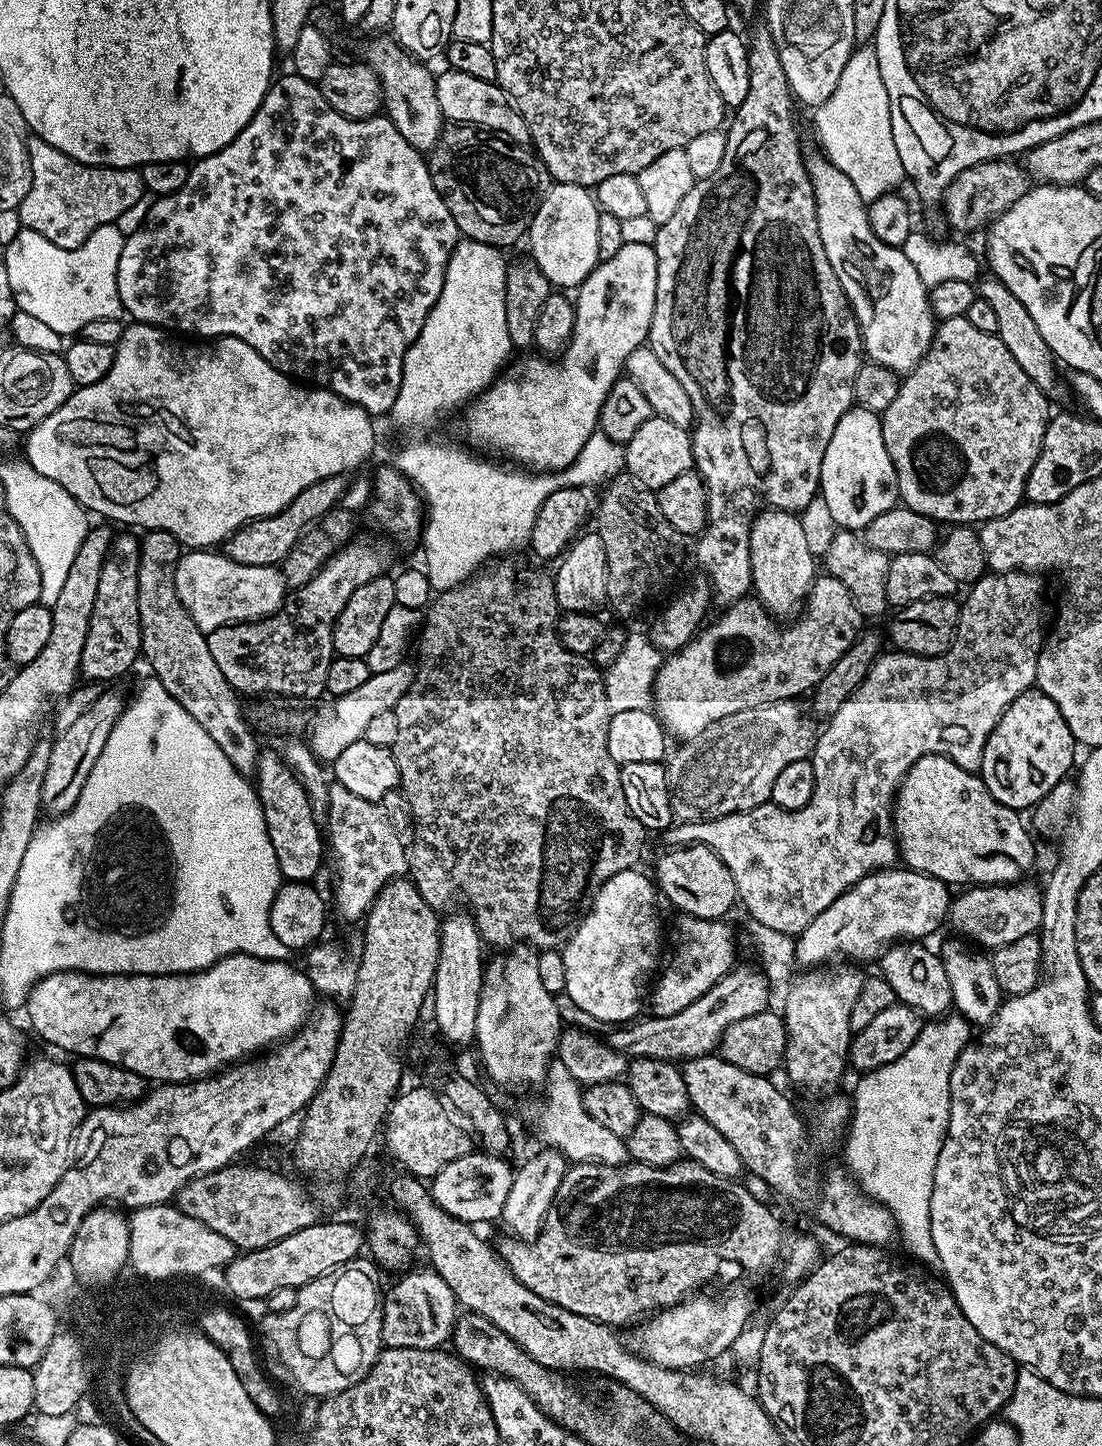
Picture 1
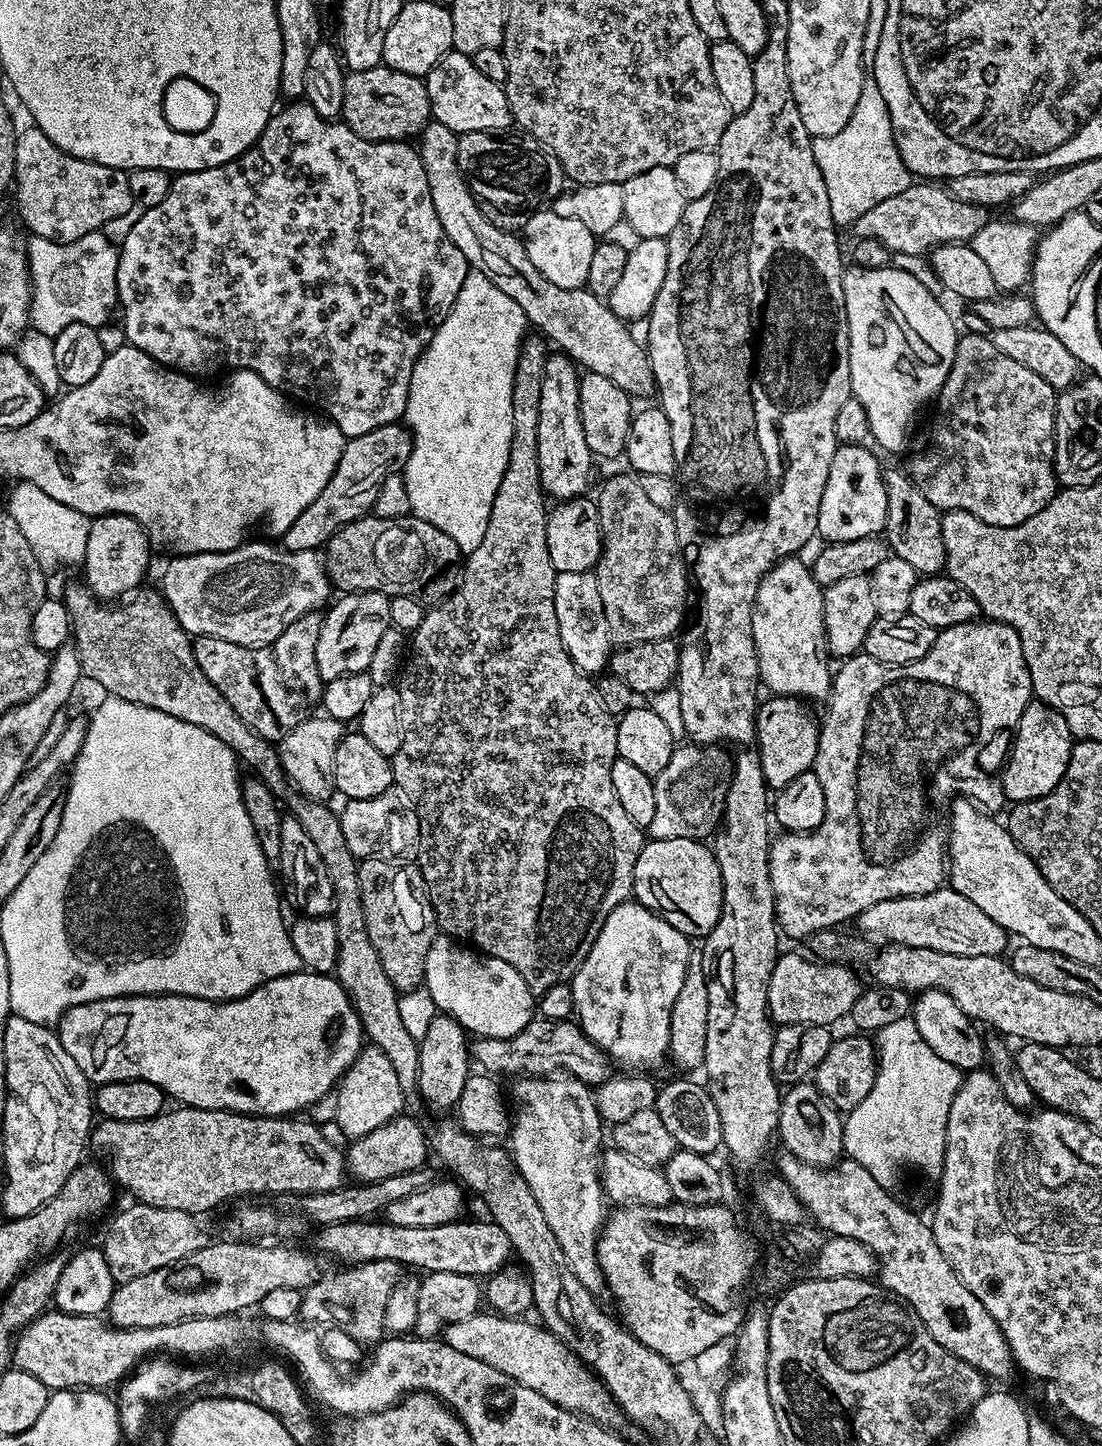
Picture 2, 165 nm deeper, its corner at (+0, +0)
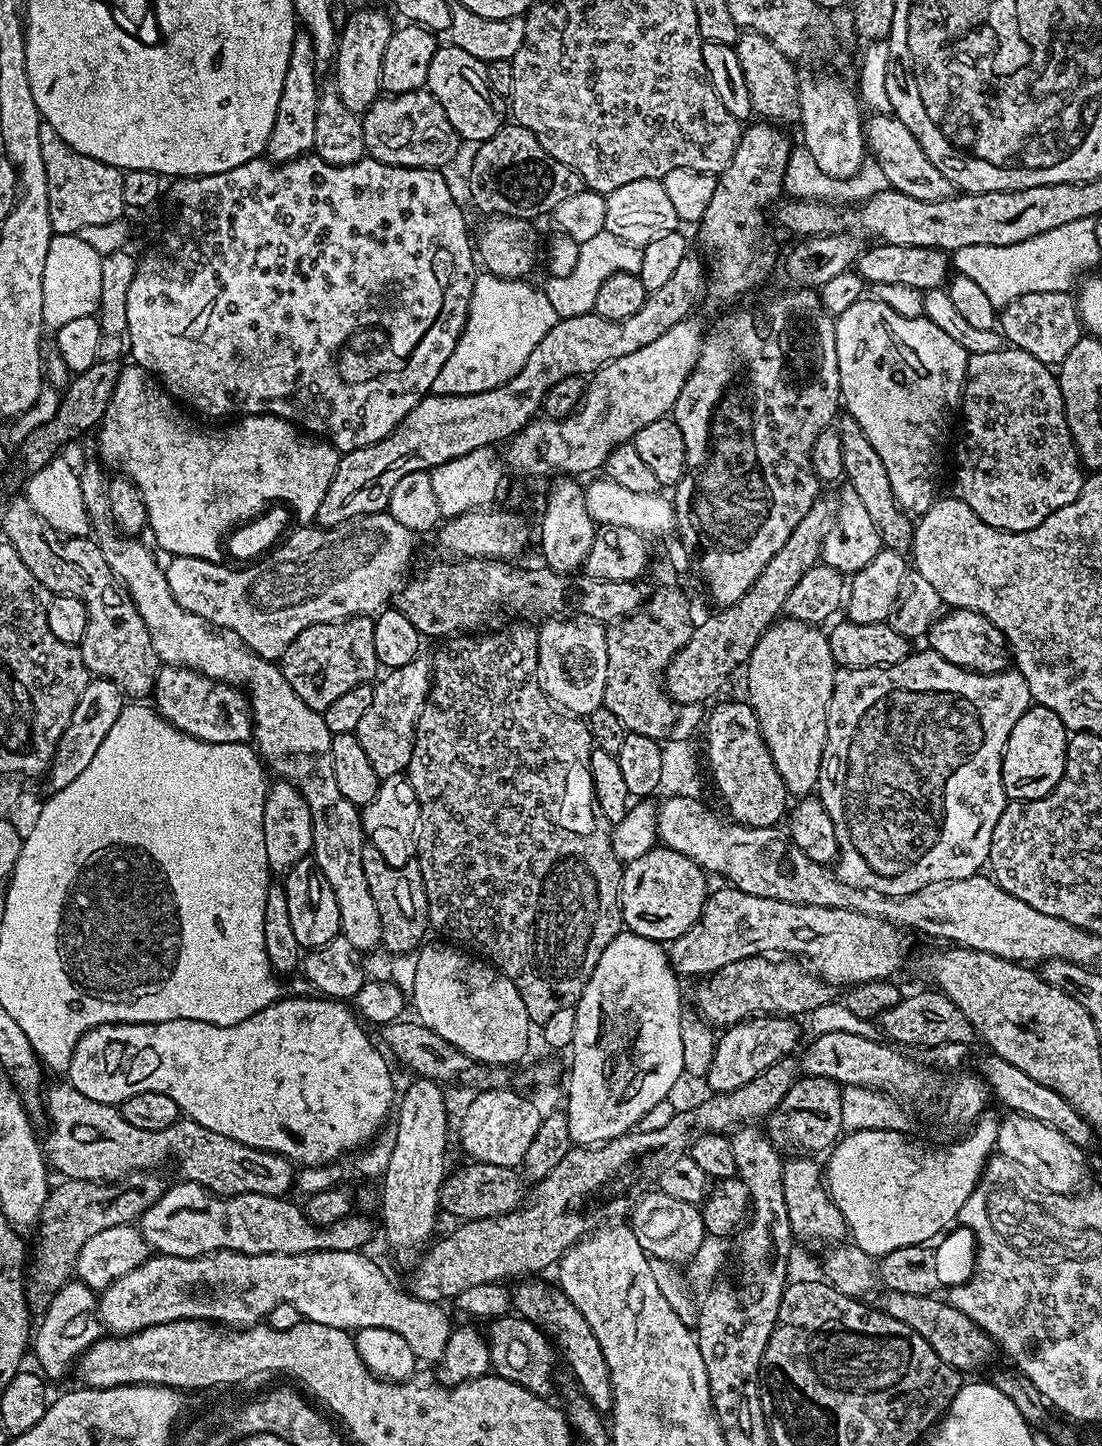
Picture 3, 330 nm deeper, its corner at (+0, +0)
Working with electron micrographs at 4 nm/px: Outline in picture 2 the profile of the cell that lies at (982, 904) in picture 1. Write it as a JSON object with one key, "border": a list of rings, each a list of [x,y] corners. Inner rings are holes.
{"border":[[[941,886],[933,892],[918,894],[917,896],[899,896],[893,900],[883,900],[874,906],[870,906],[858,918],[858,925],[869,937],[885,936],[883,939],[889,944],[905,944],[906,946],[918,946],[926,950],[942,950],[942,954],[962,954],[963,956],[1000,956],[1003,948],[1009,947],[1009,933],[1005,932],[994,918],[982,914],[970,898],[955,892],[950,886]]]}

